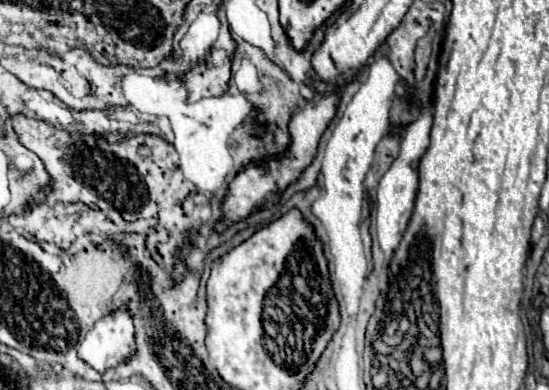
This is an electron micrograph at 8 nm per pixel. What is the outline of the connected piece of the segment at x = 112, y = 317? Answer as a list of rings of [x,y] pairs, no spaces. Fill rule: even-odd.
[[[117,310],[99,320],[79,348],[79,358],[103,372],[135,352],[133,320],[127,310]]]

